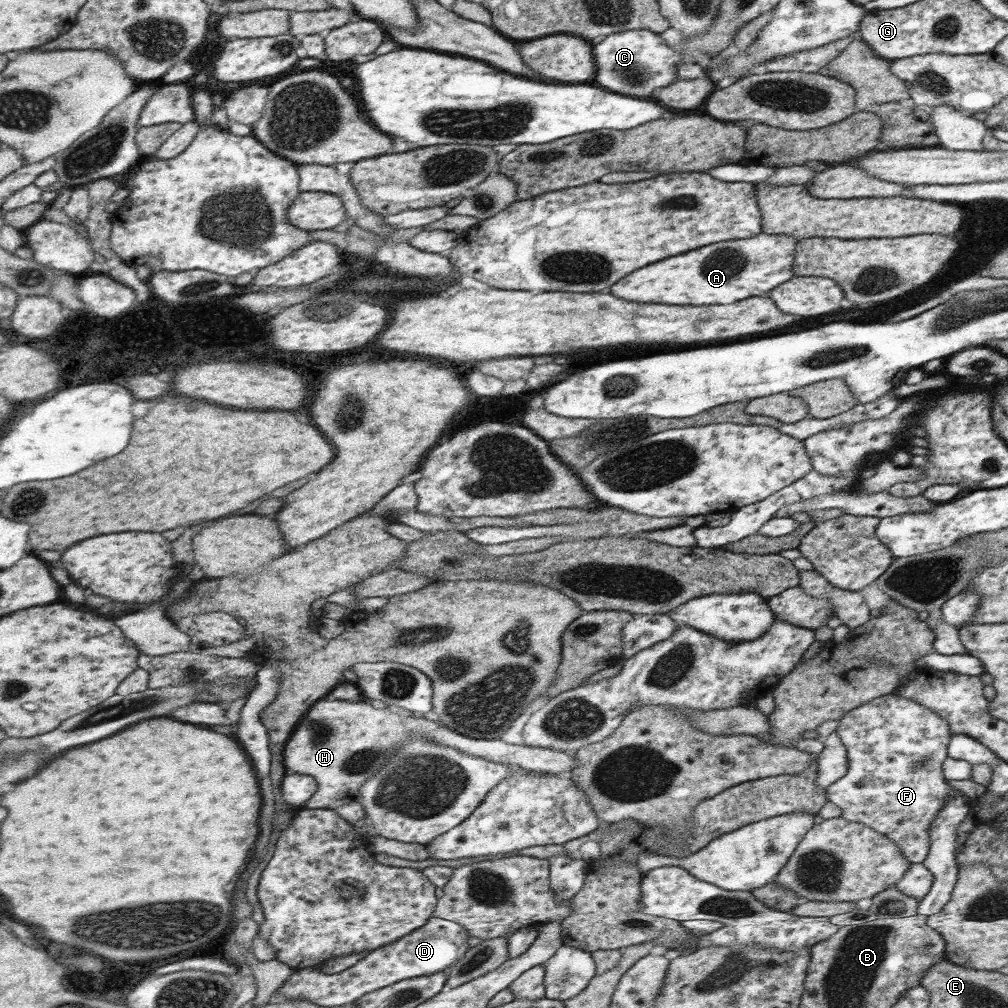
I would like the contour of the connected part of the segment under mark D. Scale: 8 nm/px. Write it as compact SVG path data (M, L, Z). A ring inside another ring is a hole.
M450 919L438 920L442 922L440 930L428 930L428 926L424 926L424 930L416 929L392 944L370 951L368 956L344 972L326 974L318 968L298 969L278 993L286 997L306 999L322 1006L344 1006L354 1004L354 1001L361 1000L368 993L374 993L398 981L442 973L465 955L469 949L470 931Z

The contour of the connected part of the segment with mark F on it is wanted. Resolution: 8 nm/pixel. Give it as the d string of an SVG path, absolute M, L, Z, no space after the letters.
M896 692L858 705L838 721L835 731L847 751L848 772L826 789L828 800L842 810L842 817L875 828L893 839L908 861L922 863L931 850L931 825L952 795L943 773L943 762L949 758L948 747L954 736L951 723L915 699Z

